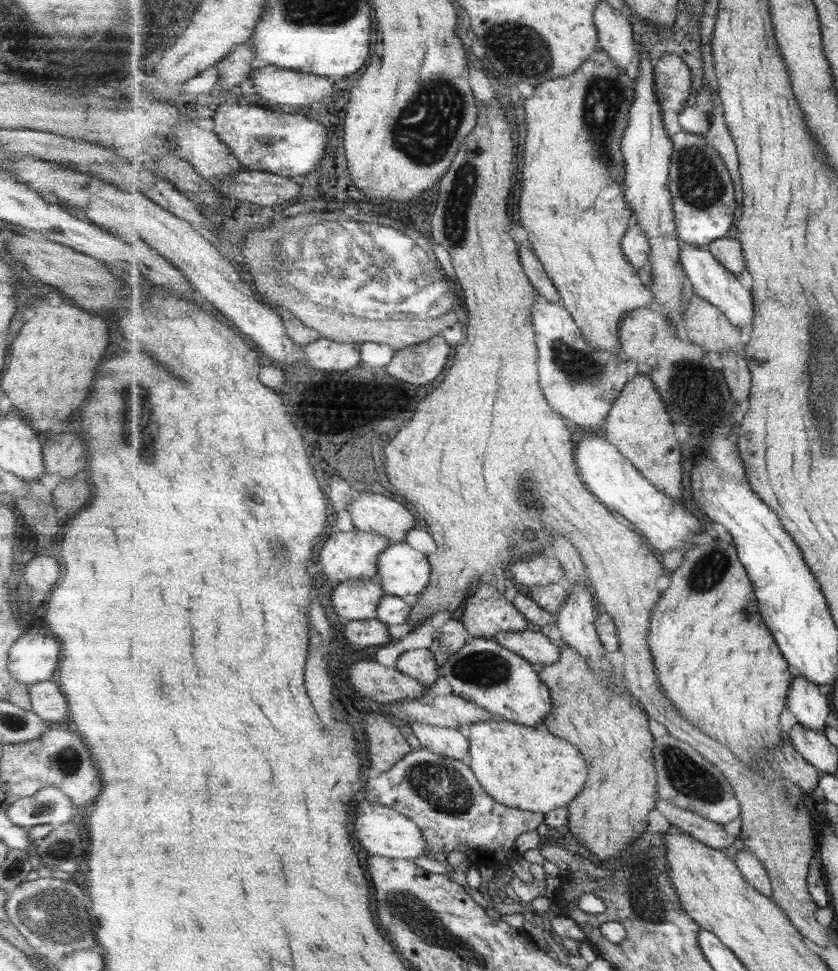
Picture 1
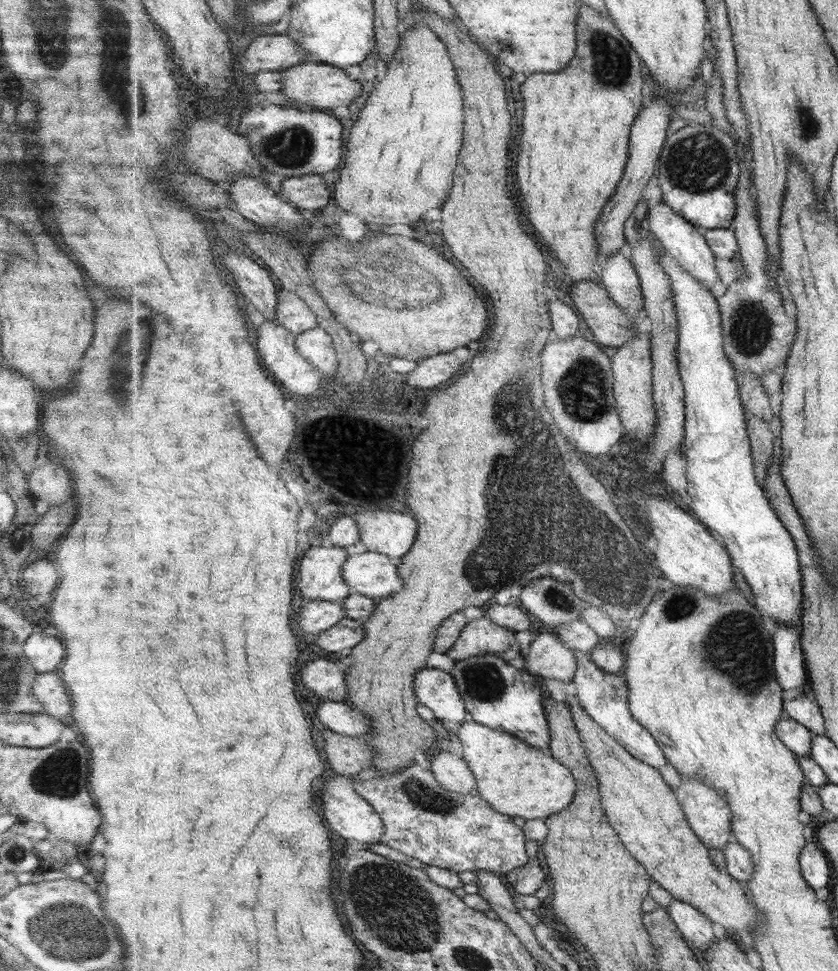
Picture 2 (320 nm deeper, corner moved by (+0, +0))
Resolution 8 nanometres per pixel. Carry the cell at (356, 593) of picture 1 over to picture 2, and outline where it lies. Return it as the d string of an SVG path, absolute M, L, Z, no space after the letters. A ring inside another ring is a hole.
M308 601L300 609L297 615L298 631L309 634L321 634L347 617L345 606L340 601Z

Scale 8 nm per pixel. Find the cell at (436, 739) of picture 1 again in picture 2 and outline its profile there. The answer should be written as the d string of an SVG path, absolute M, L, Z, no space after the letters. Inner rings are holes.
M439 751L431 758L431 769L441 786L451 792L459 794L473 794L475 792L475 776L469 770L467 762L454 753Z

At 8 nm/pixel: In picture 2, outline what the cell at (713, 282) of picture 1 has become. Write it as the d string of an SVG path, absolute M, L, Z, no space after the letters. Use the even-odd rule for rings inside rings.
M661 198L659 202L651 203L647 215L650 232L665 247L666 253L676 258L687 272L698 278L708 289L713 290L719 280L718 267L716 266L717 256L707 242L706 235L701 234L698 226L683 218L683 215L667 204L664 198Z

